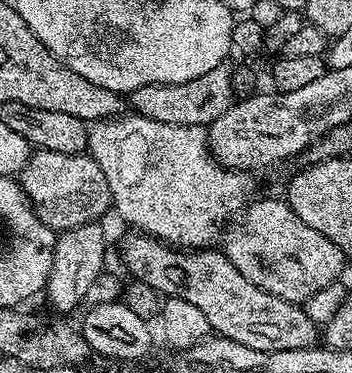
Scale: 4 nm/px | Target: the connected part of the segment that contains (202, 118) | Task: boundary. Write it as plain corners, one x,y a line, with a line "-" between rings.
224,63
213,67
213,71
205,71
205,75
197,75
197,79
189,79
189,83
176,85
146,85
137,87
129,95
129,105
136,114
145,119
153,119
157,123
173,123
174,125
202,125
209,127
229,107
235,104
237,94
231,83
233,72
230,64

